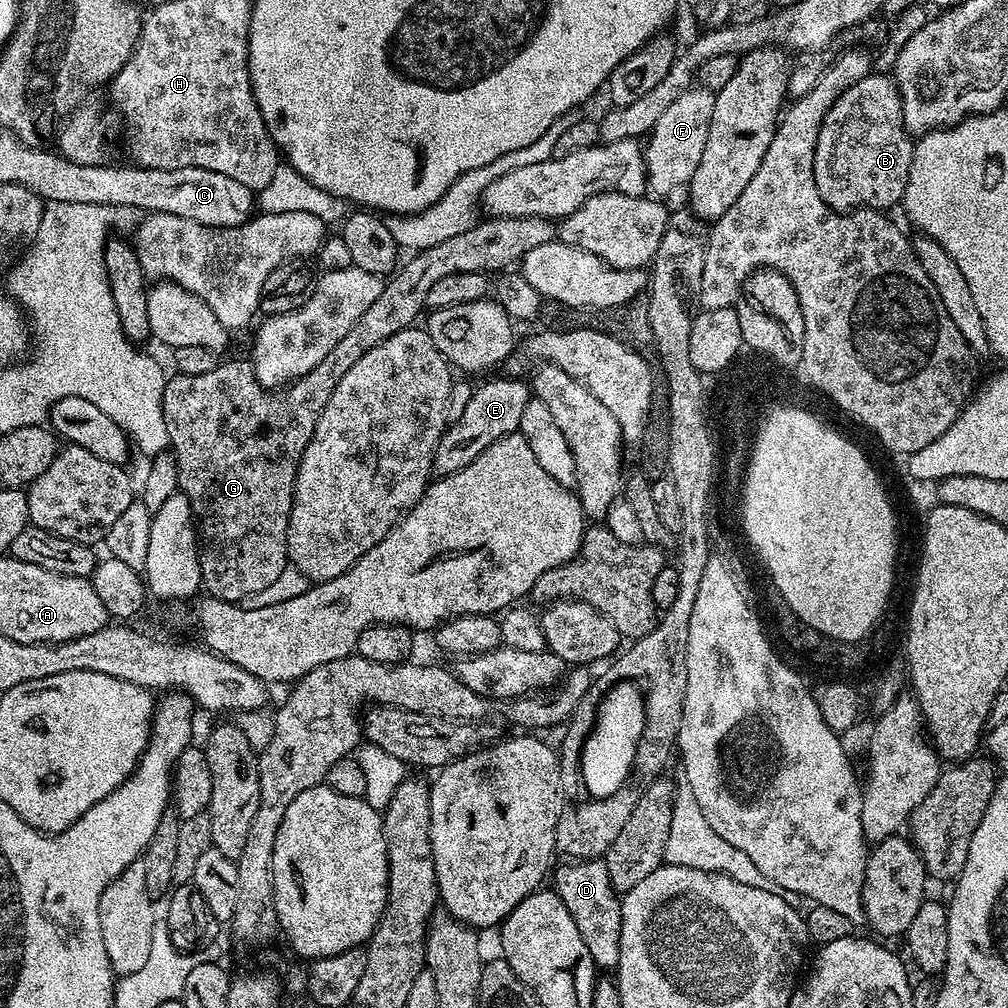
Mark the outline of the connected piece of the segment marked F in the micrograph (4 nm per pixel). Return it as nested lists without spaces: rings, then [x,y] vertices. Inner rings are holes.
[[[693,86],[681,94],[654,122],[646,137],[644,165],[648,171],[648,188],[657,197],[664,198],[675,188],[683,189],[691,180],[698,162],[702,162],[702,150],[706,146],[706,134],[710,134],[710,114],[714,114],[716,93],[703,86]],[[648,143],[648,144],[647,144]]]

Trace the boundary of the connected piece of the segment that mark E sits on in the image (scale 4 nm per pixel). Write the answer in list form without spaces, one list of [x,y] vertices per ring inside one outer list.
[[[488,380],[468,401],[464,404],[464,409],[460,412],[460,417],[453,419],[448,427],[444,429],[442,438],[438,442],[438,446],[434,450],[434,462],[432,463],[433,473],[437,477],[449,476],[458,470],[462,470],[466,466],[470,466],[470,462],[474,462],[474,458],[478,458],[478,454],[482,454],[482,450],[486,450],[486,446],[490,446],[494,442],[498,442],[498,438],[508,436],[512,432],[519,429],[522,422],[522,414],[526,410],[530,399],[530,388],[527,383],[524,384],[520,380]]]

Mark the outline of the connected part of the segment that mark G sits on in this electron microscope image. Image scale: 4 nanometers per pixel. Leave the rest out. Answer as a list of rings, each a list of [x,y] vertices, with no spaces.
[[[498,216],[495,218],[484,218],[477,222],[470,230],[466,230],[462,234],[454,234],[454,238],[446,238],[446,242],[438,242],[438,246],[430,246],[421,252],[413,252],[407,258],[408,261],[401,263],[396,271],[387,277],[382,294],[378,294],[378,299],[367,308],[366,314],[362,314],[362,318],[358,318],[358,322],[354,322],[354,326],[350,326],[350,334],[346,334],[346,338],[342,338],[342,342],[338,342],[338,346],[334,346],[334,350],[330,350],[330,354],[326,354],[326,358],[322,358],[322,362],[318,362],[318,366],[314,366],[314,370],[310,370],[310,374],[306,374],[302,378],[293,380],[291,384],[277,388],[263,388],[258,382],[255,372],[252,371],[251,359],[244,360],[228,360],[218,362],[214,366],[214,370],[210,370],[206,374],[194,374],[193,376],[182,376],[172,374],[164,381],[164,393],[162,394],[162,414],[166,422],[166,434],[170,451],[176,459],[178,466],[178,482],[180,483],[179,491],[183,492],[184,497],[190,502],[192,514],[196,521],[196,530],[198,533],[198,547],[200,549],[200,582],[203,591],[207,595],[225,600],[231,604],[240,604],[244,602],[248,596],[256,595],[259,591],[265,590],[272,582],[277,581],[278,576],[282,574],[284,568],[289,567],[288,559],[288,523],[290,522],[290,510],[292,509],[292,499],[294,498],[294,486],[296,485],[296,475],[298,474],[298,466],[302,462],[302,454],[306,450],[306,446],[312,440],[314,434],[314,426],[318,426],[318,418],[322,414],[322,410],[326,406],[326,402],[330,402],[330,394],[334,394],[334,386],[338,386],[338,382],[342,382],[342,377],[346,374],[346,370],[350,370],[350,366],[354,366],[354,362],[358,362],[358,358],[362,358],[362,354],[366,354],[366,350],[374,350],[374,346],[378,346],[382,342],[386,342],[386,338],[390,338],[394,334],[398,334],[402,329],[415,325],[416,320],[426,308],[426,294],[430,294],[430,289],[438,282],[438,278],[446,278],[449,274],[474,274],[482,272],[485,274],[503,273],[511,264],[519,265],[526,254],[530,254],[530,250],[535,250],[537,246],[542,246],[546,242],[557,239],[558,232],[554,227],[553,221],[543,220],[537,216],[530,218],[506,218]]]

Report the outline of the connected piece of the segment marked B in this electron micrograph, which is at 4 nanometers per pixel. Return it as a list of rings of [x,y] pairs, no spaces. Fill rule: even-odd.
[[[879,74],[862,78],[862,82],[850,86],[850,90],[846,90],[846,94],[838,97],[834,106],[830,106],[820,127],[814,165],[818,194],[836,212],[850,212],[857,208],[892,210],[888,208],[895,204],[897,207],[904,199],[906,182],[910,178],[913,147],[913,137],[904,126],[900,91],[896,89],[895,79],[891,75]]]

